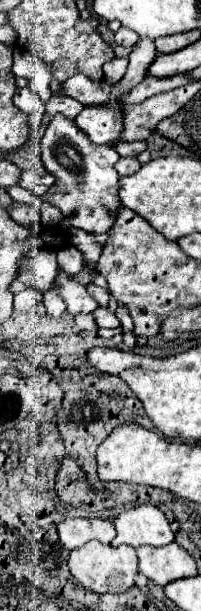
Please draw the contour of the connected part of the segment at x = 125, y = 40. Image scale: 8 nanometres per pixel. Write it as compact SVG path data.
M120 28L116 34L114 34L114 40L118 46L134 46L138 42L138 34L134 30L128 30L128 28Z

